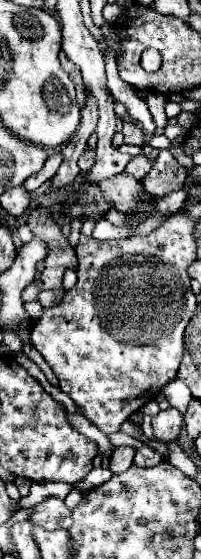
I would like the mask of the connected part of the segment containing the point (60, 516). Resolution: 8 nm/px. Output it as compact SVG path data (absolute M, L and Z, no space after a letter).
M50 497L32 509L30 521L36 525L40 523L40 527L50 529L50 531L52 529L68 529L70 527L70 511L62 499Z

